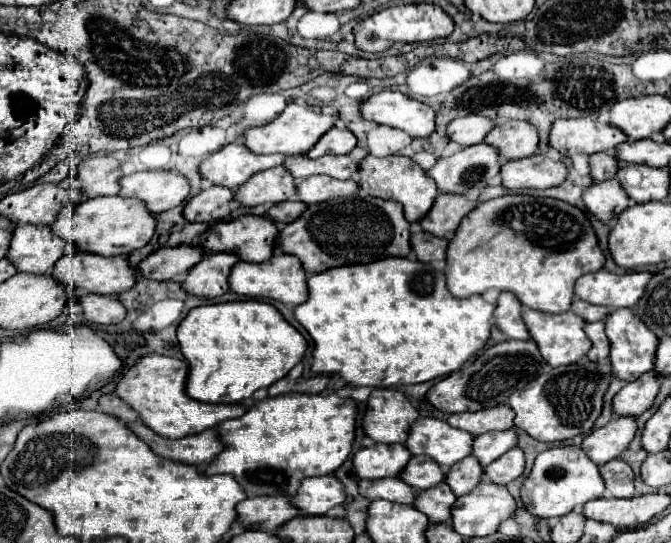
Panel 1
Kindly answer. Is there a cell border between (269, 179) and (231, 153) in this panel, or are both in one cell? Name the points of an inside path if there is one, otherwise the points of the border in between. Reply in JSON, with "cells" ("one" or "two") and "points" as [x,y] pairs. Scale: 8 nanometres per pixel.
{"cells":"two","points":[[235,191],[242,184],[249,182],[249,179],[254,177],[254,174],[284,165]]}

